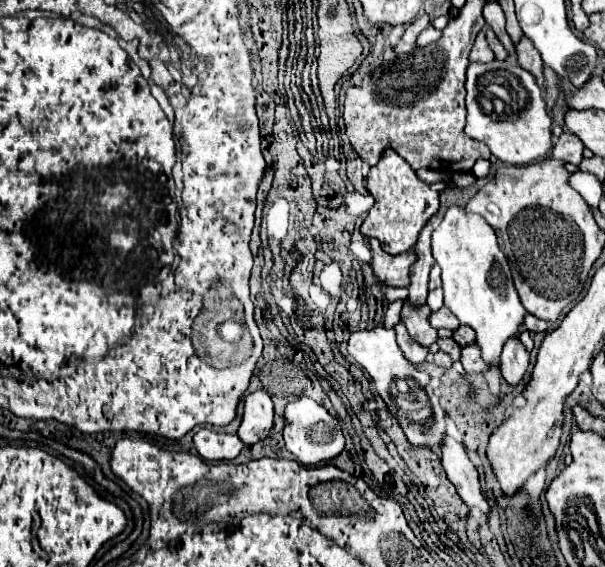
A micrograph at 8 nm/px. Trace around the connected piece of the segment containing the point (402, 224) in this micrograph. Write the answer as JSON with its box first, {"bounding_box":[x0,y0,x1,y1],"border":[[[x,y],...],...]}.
{"bounding_box":[362,148,446,254],"border":[[[392,148],[384,150],[384,156],[376,166],[370,168],[366,176],[366,188],[374,196],[374,206],[370,208],[364,224],[362,234],[366,238],[378,238],[382,248],[388,254],[400,254],[410,250],[420,230],[426,226],[426,222],[438,212],[440,208],[440,192],[446,188],[444,182],[440,184],[428,184],[416,176],[416,172],[406,164],[404,158],[400,158]]]}

